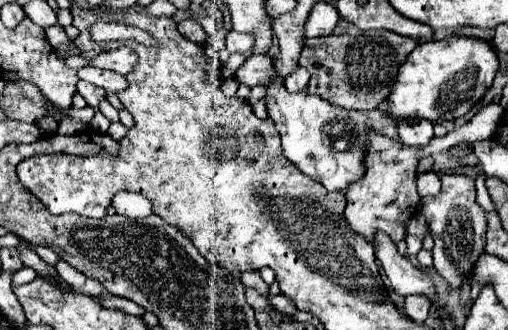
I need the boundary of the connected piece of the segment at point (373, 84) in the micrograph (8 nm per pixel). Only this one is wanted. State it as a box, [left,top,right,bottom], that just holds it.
[299,19,417,113]

